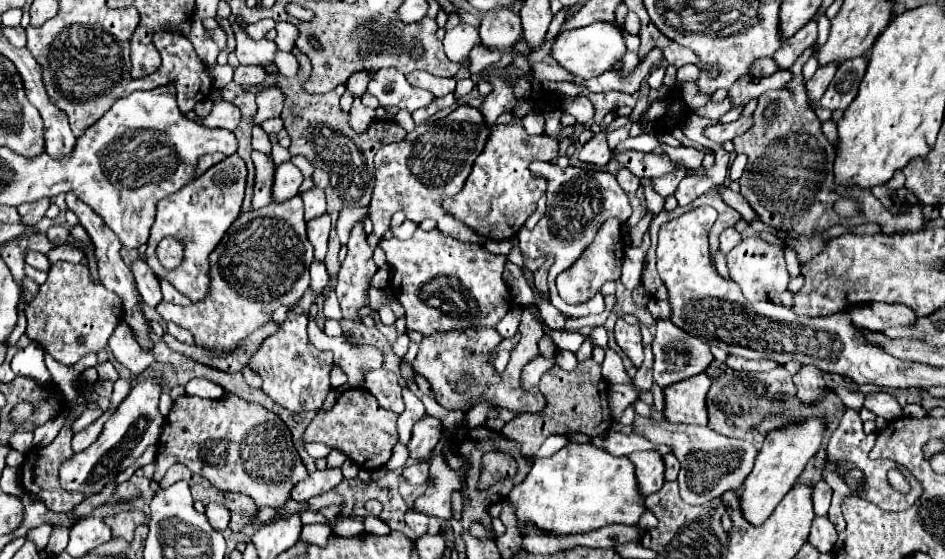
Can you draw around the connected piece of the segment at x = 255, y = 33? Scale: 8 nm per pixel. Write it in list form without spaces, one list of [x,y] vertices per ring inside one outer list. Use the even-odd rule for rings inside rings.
[[[270,18],[261,19],[254,24],[247,25],[245,31],[253,40],[260,40],[265,37],[268,31],[275,28],[275,24],[275,21]]]

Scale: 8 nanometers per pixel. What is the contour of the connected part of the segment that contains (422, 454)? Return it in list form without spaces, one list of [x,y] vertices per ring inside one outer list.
[[[425,414],[415,426],[413,426],[413,436],[407,444],[409,448],[409,458],[411,460],[427,460],[429,452],[437,446],[437,442],[443,436],[443,424],[439,418],[433,418]]]

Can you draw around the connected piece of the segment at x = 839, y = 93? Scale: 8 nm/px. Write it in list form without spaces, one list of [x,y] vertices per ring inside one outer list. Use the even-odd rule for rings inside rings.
[[[867,56],[851,58],[849,62],[841,64],[837,68],[827,92],[819,100],[819,104],[829,110],[837,110],[837,108],[845,110],[857,96],[857,90],[865,76],[865,70],[867,70]]]

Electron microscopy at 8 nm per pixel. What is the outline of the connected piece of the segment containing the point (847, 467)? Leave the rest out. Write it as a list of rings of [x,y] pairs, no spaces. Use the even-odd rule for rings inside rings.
[[[847,410],[839,428],[833,432],[827,448],[825,448],[825,464],[823,464],[823,480],[833,488],[833,502],[829,508],[827,518],[833,522],[835,530],[845,528],[845,520],[841,514],[841,502],[847,494],[857,494],[857,490],[871,490],[871,498],[877,500],[877,504],[887,504],[889,512],[907,510],[921,494],[921,486],[911,486],[907,494],[901,494],[887,482],[887,472],[895,468],[897,464],[891,464],[891,460],[869,460],[869,452],[875,444],[875,434],[863,432],[863,420],[859,418],[857,410]]]

